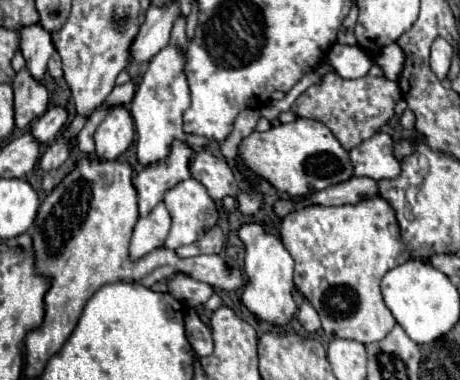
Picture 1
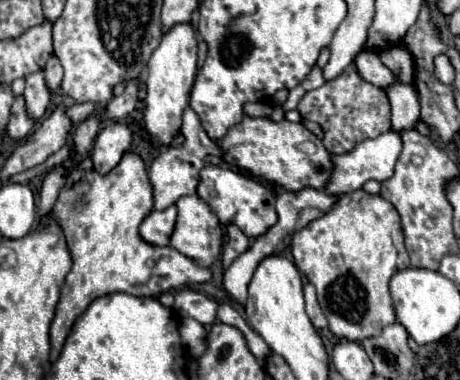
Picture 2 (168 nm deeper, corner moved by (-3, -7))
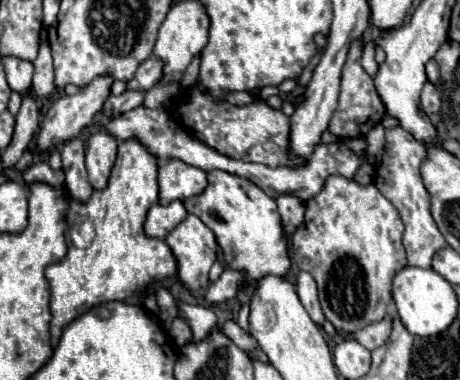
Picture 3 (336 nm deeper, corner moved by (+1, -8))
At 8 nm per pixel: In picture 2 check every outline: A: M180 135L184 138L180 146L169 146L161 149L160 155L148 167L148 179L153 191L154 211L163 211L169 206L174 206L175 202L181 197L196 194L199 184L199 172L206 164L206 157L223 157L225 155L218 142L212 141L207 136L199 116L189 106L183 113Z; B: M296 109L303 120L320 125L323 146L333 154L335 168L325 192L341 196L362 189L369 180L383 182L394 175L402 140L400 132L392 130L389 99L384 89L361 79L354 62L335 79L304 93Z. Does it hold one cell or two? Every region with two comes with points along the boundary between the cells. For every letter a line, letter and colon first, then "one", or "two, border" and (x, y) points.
A: one
B: two, border (391, 130), (389, 129), (374, 137), (365, 138), (347, 152), (333, 154)

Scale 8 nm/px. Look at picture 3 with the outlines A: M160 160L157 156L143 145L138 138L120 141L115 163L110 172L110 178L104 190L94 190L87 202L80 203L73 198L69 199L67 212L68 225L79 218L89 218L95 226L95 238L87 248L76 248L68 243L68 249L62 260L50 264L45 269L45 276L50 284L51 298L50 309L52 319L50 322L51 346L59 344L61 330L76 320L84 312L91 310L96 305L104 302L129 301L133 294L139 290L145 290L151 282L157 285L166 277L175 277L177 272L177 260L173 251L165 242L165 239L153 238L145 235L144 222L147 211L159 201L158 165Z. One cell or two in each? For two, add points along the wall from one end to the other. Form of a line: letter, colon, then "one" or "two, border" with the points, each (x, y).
A: one

